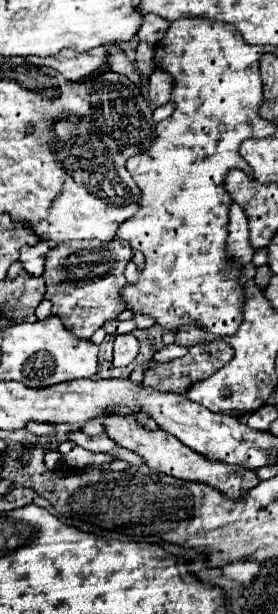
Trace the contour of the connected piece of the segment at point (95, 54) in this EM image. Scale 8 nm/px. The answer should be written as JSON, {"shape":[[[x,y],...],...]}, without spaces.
{"shape":[[[96,47],[96,49],[90,49],[86,53],[78,53],[76,57],[70,57],[70,59],[56,59],[56,57],[30,57],[32,63],[36,65],[46,65],[46,67],[52,67],[56,69],[66,81],[80,81],[84,79],[88,73],[96,71],[102,61],[106,57],[106,49],[104,47]]]}

